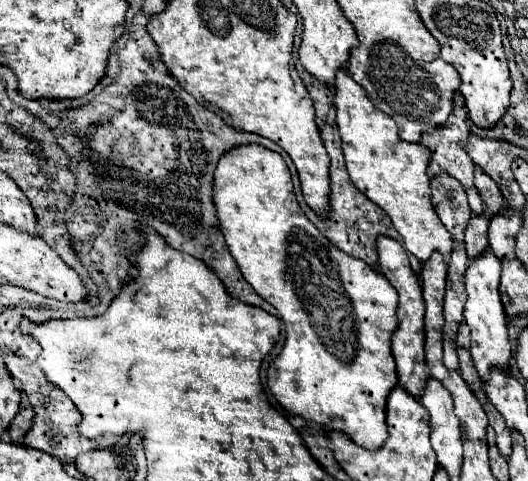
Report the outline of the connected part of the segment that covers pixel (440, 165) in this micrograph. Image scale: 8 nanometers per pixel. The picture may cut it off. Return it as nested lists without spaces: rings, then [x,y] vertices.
[[[455,94],[455,108],[453,112],[449,114],[447,122],[443,126],[435,126],[433,132],[427,132],[423,134],[421,138],[421,144],[427,146],[431,150],[431,160],[429,160],[429,176],[435,176],[439,174],[441,170],[447,170],[451,176],[455,176],[463,186],[465,186],[465,192],[469,196],[469,206],[473,210],[473,214],[479,214],[479,210],[483,210],[483,202],[479,198],[479,192],[475,190],[475,182],[473,182],[473,168],[475,164],[471,162],[469,154],[463,150],[461,142],[469,136],[469,126],[467,126],[467,108],[465,108],[465,102],[461,98],[461,94]]]

